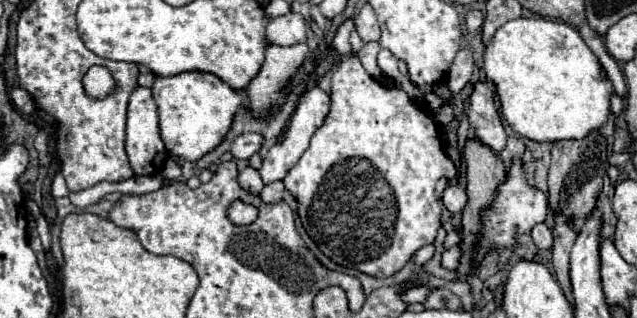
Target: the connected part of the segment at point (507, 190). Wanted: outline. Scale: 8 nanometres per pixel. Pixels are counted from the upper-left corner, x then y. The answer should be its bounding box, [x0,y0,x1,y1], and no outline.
[480,162,548,248]

